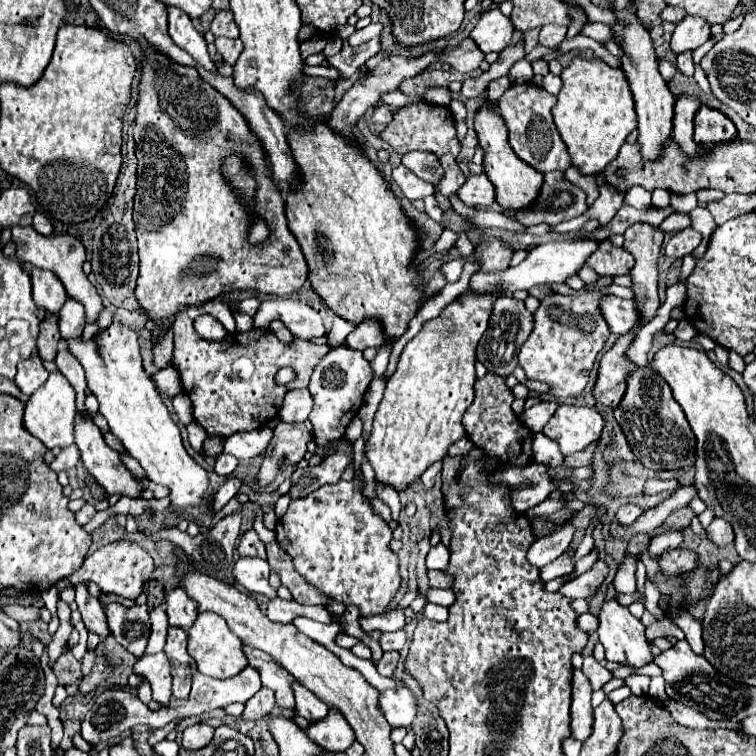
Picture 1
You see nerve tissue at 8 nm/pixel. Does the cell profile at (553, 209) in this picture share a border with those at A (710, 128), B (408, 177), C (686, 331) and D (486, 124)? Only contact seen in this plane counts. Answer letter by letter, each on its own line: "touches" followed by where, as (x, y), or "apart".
A: apart
B: apart
C: apart
D: touches (532, 202)

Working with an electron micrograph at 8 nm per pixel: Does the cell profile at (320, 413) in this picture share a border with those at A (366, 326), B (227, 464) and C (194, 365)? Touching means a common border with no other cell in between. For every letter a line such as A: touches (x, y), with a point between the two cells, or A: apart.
A: touches (351, 348)
B: apart
C: touches (315, 367)

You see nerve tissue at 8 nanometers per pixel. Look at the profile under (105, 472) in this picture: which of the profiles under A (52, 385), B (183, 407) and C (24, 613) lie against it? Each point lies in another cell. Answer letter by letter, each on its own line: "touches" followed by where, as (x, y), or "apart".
A: touches (73, 427)
B: apart
C: apart

